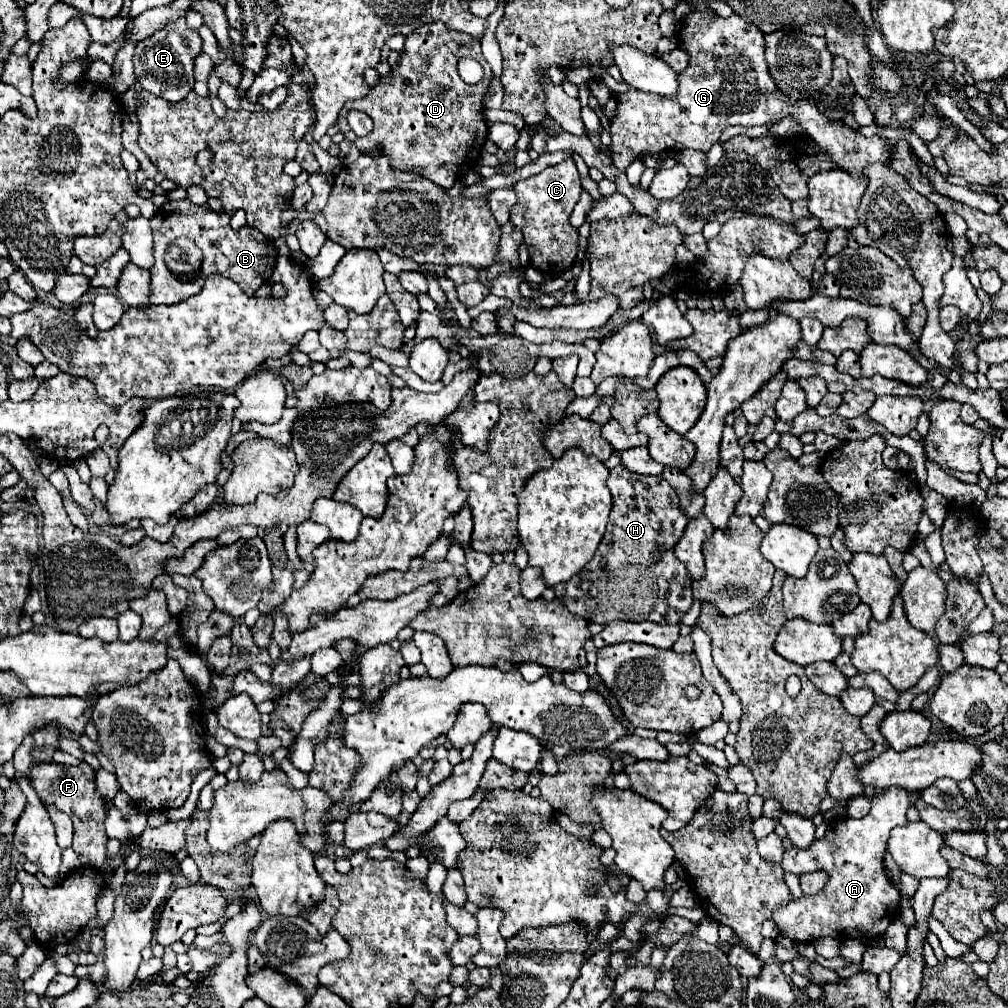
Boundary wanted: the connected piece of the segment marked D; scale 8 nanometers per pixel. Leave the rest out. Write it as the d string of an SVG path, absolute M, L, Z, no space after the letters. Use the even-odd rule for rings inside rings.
M429 23L429 25L417 27L417 31L413 31L405 39L405 47L401 51L397 67L393 69L393 77L395 79L391 83L375 85L367 97L351 101L341 109L339 121L337 121L341 133L345 135L345 139L353 141L361 153L371 153L377 145L383 145L383 153L387 153L391 157L391 165L395 169L403 169L403 171L415 169L417 173L421 173L423 177L427 177L435 185L439 185L443 189L451 189L451 185L457 179L461 179L467 171L471 171L471 167L479 161L481 149L487 141L487 121L483 115L481 99L483 99L483 93L487 91L489 83L493 81L493 71L481 53L479 39L473 39L471 35L465 35L465 33L449 31L443 23ZM461 57L475 57L483 65L485 75L477 85L467 85L459 77L457 61ZM349 109L365 111L373 119L375 127L373 127L371 135L357 137L351 131L351 127L347 125L347 111Z

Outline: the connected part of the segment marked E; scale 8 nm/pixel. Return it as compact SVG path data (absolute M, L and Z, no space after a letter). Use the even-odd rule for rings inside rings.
M185 17L167 23L149 39L137 43L135 49L135 75L141 87L165 101L181 101L193 89L193 59L201 53L201 37L197 29L189 29Z

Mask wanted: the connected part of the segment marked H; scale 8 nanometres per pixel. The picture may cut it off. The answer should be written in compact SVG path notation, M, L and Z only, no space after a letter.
M617 465L609 471L607 487L613 495L613 509L607 523L607 533L599 543L595 557L583 567L579 575L569 579L567 583L559 583L555 595L565 603L565 607L593 623L609 623L609 621L653 621L661 625L675 625L687 613L693 603L691 595L691 579L687 567L677 561L673 555L675 543L681 539L689 517L679 505L677 493L669 487L669 483L661 477L653 475L637 475L623 465Z

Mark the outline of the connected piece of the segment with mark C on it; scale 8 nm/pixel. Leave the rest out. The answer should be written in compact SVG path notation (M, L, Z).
M565 159L563 163L551 165L529 179L517 181L515 191L519 201L511 209L511 221L523 233L531 265L545 275L557 275L571 269L577 261L579 231L569 223L569 215L581 193L581 179L573 159Z

